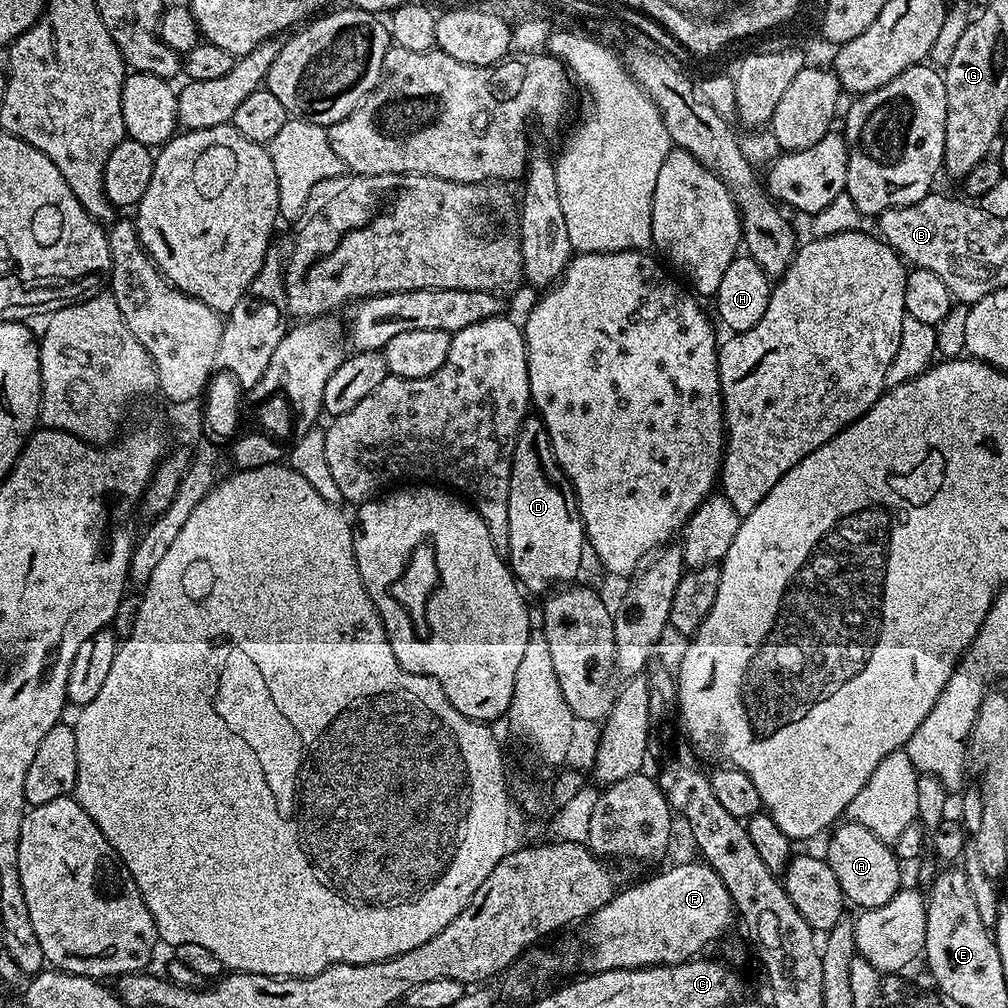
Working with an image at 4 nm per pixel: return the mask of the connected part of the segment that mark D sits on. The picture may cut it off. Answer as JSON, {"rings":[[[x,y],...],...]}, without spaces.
{"rings":[[[529,414],[524,417],[518,430],[510,470],[508,567],[529,593],[547,593],[557,586],[575,581],[572,579],[580,572],[584,552],[586,556],[584,523],[580,521],[576,491],[560,468],[558,458],[554,458],[546,426],[540,421],[539,415]]]}

